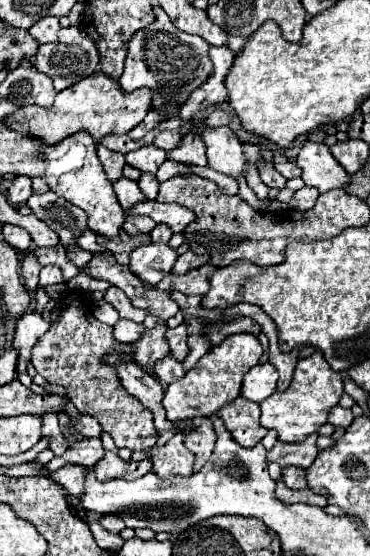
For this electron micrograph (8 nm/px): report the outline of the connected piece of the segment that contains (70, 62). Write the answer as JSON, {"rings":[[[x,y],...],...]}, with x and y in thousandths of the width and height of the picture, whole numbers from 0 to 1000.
{"rings":[[[186,47],[186,50],[165,50],[159,54],[159,72],[143,79],[111,79],[105,94],[95,101],[95,122],[116,133],[127,133],[143,151],[149,162],[176,162],[186,155],[197,155],[203,147],[214,147],[219,140],[235,140],[257,129],[257,119],[268,112],[262,101],[262,86],[257,76],[246,72],[246,65],[235,65],[235,58],[224,58],[208,47]]]}

